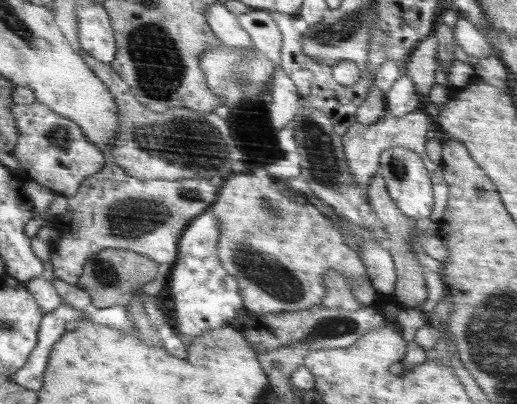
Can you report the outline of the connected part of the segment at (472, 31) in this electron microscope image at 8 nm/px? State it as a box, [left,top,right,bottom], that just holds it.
[453,18,494,59]

